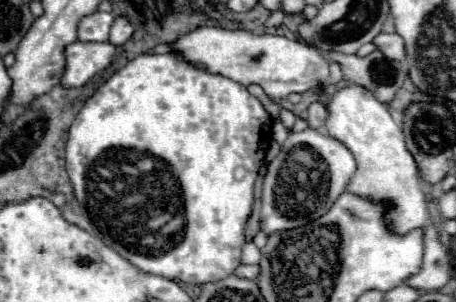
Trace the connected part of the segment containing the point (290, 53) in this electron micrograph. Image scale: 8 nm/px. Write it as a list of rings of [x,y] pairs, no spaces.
[[[198,27],[172,43],[174,53],[178,53],[186,63],[206,71],[218,73],[234,79],[242,85],[260,85],[272,101],[282,101],[290,93],[304,93],[318,83],[328,81],[328,59],[312,45],[298,39],[288,39],[268,33],[250,31],[228,31],[222,27]]]

